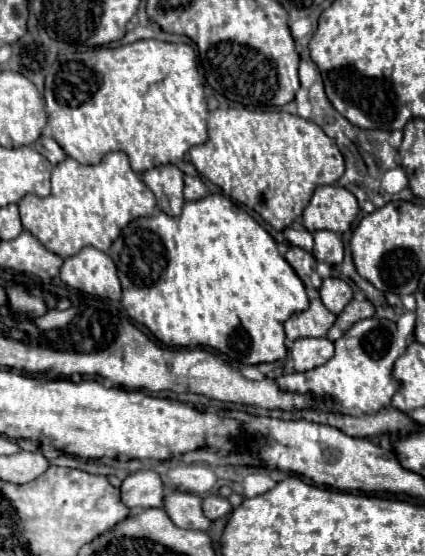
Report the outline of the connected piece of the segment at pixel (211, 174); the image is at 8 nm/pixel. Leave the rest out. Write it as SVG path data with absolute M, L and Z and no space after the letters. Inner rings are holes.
M218 93L209 97L207 103L209 141L205 145L195 145L189 151L191 163L203 177L207 177L213 185L221 187L227 197L257 211L273 229L287 229L297 217L301 217L303 209L311 199L311 193L317 187L335 185L343 175L343 155L339 153L335 141L327 137L323 129L313 121L283 111L249 110Z

